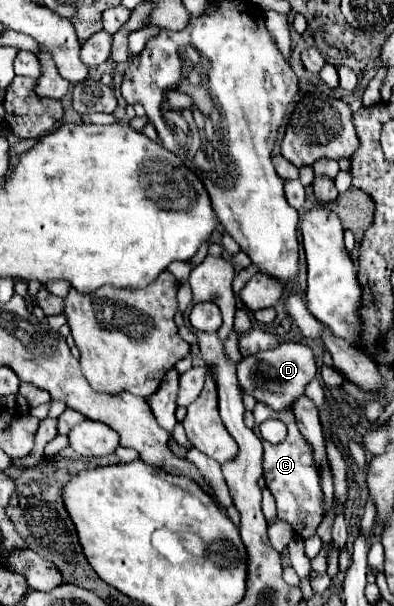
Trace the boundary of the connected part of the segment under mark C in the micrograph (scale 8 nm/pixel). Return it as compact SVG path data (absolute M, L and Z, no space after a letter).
M258 403L254 407L254 419L256 419L256 427L254 433L260 433L260 423L266 419L280 419L282 423L286 423L288 427L288 435L282 443L272 445L268 441L264 441L264 479L266 479L266 487L270 489L270 493L276 499L276 507L278 507L278 517L286 519L298 537L306 539L310 535L316 533L324 511L322 511L322 489L320 489L320 477L318 471L314 467L312 461L312 449L310 445L304 441L302 433L298 431L298 425L294 421L294 413L292 411L274 411L268 405Z

